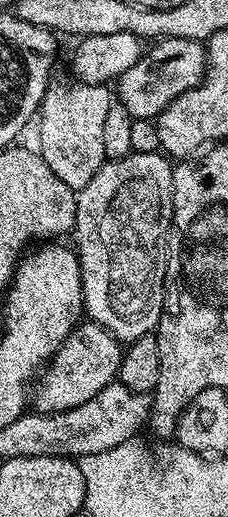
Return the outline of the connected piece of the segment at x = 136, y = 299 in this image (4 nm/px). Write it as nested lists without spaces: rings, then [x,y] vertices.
[[[132,152],[124,158],[104,161],[93,180],[89,180],[89,184],[77,192],[73,239],[83,277],[83,308],[90,321],[103,326],[124,344],[133,343],[141,336],[152,333],[163,314],[167,285],[167,239],[171,233],[173,216],[172,169],[172,163],[162,153]]]

